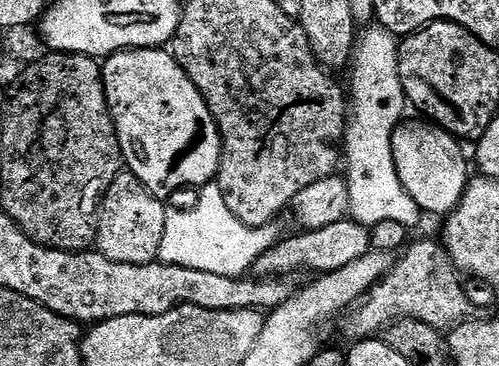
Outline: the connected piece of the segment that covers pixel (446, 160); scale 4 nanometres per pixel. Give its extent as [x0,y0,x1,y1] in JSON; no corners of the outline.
[391,120,471,218]

